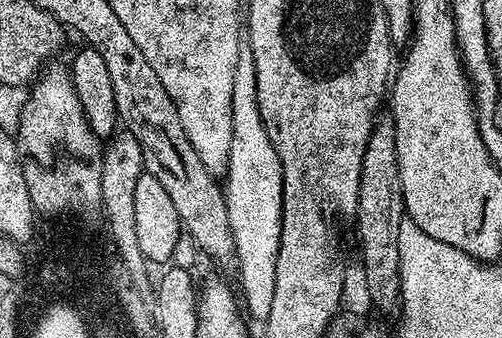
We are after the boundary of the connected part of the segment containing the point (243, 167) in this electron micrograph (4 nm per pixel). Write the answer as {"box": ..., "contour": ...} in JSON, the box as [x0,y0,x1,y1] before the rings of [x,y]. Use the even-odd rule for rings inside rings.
{"box":[225,45,283,321],"contour":[[[249,45],[240,46],[237,69],[233,73],[233,145],[229,149],[225,194],[233,241],[237,241],[237,279],[243,282],[245,307],[259,321],[265,321],[269,317],[269,305],[273,305],[273,285],[277,277],[283,220],[283,170],[277,149],[273,149],[273,141],[269,141],[269,133],[265,133],[261,121],[261,109],[257,105],[257,65],[253,65],[253,49]]]}

